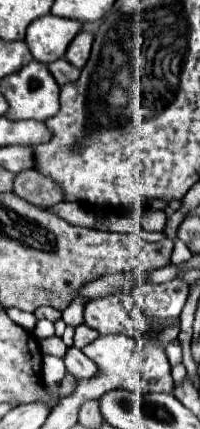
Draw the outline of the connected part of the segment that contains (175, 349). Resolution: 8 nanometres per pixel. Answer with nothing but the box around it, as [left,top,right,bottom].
[165,339,181,365]

